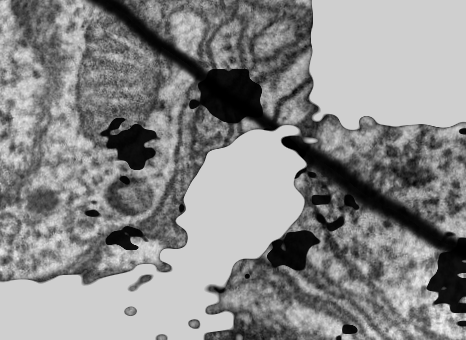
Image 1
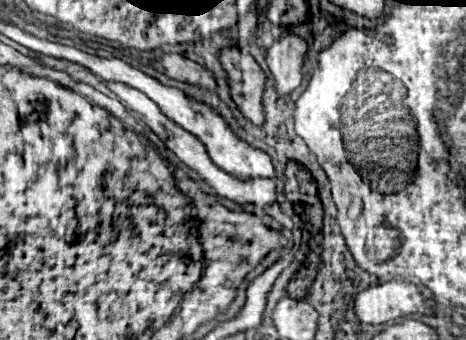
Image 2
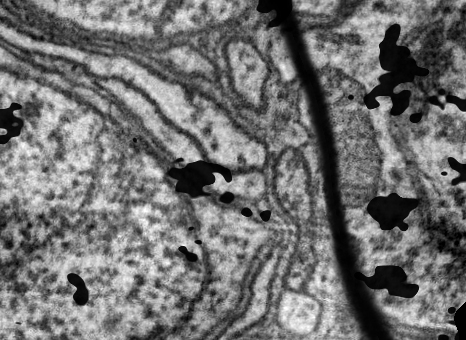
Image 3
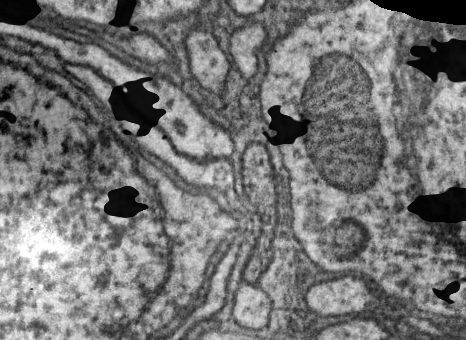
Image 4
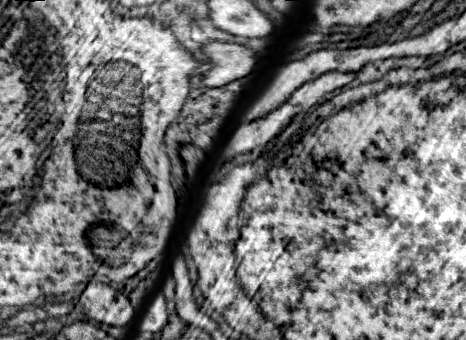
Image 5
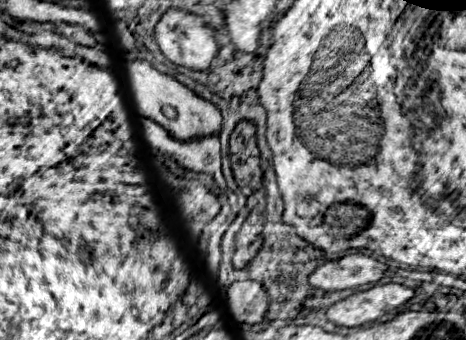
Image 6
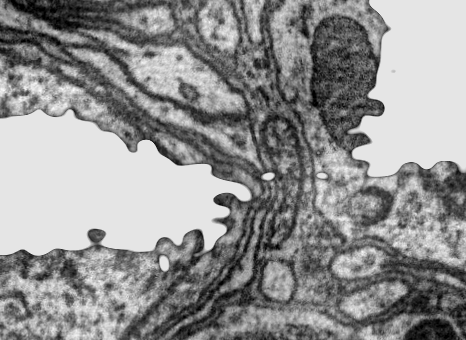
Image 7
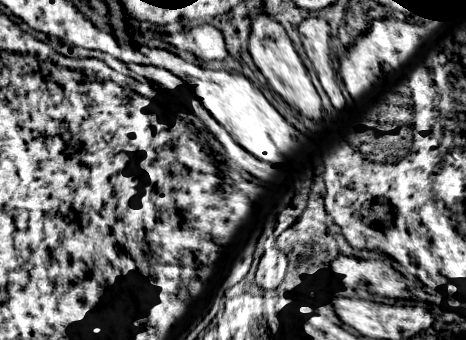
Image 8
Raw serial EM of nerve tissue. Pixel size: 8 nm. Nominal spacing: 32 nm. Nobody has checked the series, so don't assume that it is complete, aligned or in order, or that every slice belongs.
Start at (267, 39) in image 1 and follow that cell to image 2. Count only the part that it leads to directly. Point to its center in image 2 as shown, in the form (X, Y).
(177, 68)

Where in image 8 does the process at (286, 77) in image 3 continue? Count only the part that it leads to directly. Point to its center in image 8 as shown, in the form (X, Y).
(314, 34)

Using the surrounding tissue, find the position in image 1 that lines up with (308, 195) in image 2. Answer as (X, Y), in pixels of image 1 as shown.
(205, 134)

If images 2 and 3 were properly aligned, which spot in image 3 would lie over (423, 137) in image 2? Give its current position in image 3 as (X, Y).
(385, 149)

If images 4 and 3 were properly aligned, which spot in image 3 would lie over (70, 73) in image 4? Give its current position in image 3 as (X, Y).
(99, 86)

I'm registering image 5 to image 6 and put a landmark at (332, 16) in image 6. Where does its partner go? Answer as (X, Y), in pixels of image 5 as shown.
(135, 53)

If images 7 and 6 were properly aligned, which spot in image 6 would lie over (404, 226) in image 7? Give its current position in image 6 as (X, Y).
(390, 237)

